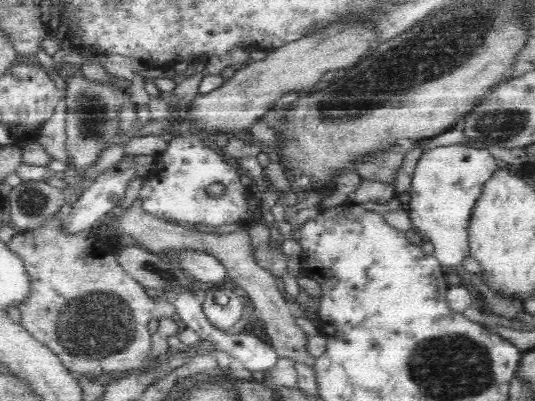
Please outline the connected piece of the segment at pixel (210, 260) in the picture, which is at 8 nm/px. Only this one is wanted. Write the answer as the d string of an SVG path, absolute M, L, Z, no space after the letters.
M191 250L179 253L182 266L201 282L211 282L220 287L228 279L227 268L213 254Z

